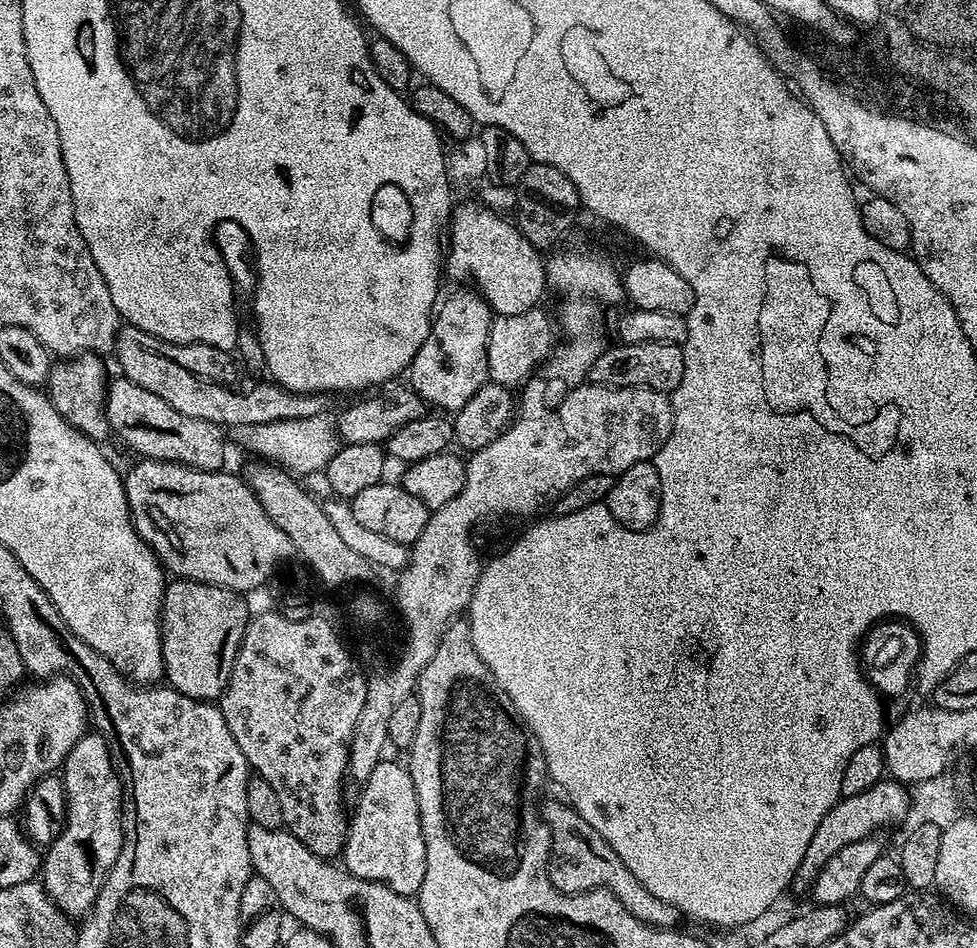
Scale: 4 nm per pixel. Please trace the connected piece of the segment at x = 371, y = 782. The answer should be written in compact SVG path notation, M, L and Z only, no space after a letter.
M384 758L374 766L373 773L359 790L360 801L356 804L356 813L351 813L350 827L342 849L343 867L364 880L379 880L386 883L396 892L419 893L422 878L426 874L426 842L420 825L420 807L414 782L407 767L403 763L395 764L389 758Z

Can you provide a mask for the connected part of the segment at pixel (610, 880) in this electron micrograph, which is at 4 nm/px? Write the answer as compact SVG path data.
M563 799L546 800L542 804L542 815L552 835L552 846L548 853L548 877L559 892L575 894L591 892L594 888L604 888L608 892L613 892L622 902L622 906L626 906L626 910L630 910L636 918L647 924L659 928L676 928L679 925L679 920L682 920L679 909L670 902L650 894L650 890L646 890L646 886L642 886L642 882L638 882L638 878L630 874L622 858L614 854L614 850L604 841L602 834L598 834L598 830L594 830L594 826L586 822L586 818L578 815L575 808Z

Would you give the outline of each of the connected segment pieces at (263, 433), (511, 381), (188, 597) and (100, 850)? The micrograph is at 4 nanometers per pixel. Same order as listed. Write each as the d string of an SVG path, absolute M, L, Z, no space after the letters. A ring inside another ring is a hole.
M321 414L310 418L288 419L236 428L233 429L232 437L243 451L272 458L274 460L271 461L278 463L293 475L321 473L325 471L340 446L335 423L326 417L327 415Z
M540 311L523 312L517 316L496 316L493 319L488 339L488 375L491 383L516 390L519 384L526 383L535 372L537 375L544 361L553 354L558 344L558 328L553 317L551 320Z
M179 578L167 581L164 609L160 612L160 641L167 683L177 692L205 702L216 702L223 696L250 623L244 600L241 593L217 584Z
M95 730L89 731L78 743L74 746L74 750L70 750L70 754L66 759L64 759L64 763L62 765L62 779L64 781L64 798L66 801L66 811L64 813L64 823L62 827L59 829L60 832L54 839L47 845L46 851L42 856L42 883L44 885L45 890L48 892L49 896L51 896L52 900L55 902L58 907L60 907L61 912L64 913L65 916L69 918L75 918L75 916L83 917L85 913L91 909L92 903L96 901L96 895L100 892L100 888L104 885L104 880L108 877L108 871L112 869L116 864L116 859L120 856L120 852L124 849L126 843L126 832L124 836L124 816L126 820L126 812L123 812L120 807L125 807L126 804L126 788L120 785L120 780L116 777L116 768L112 765L112 748L113 745L103 740L102 737L99 736Z

